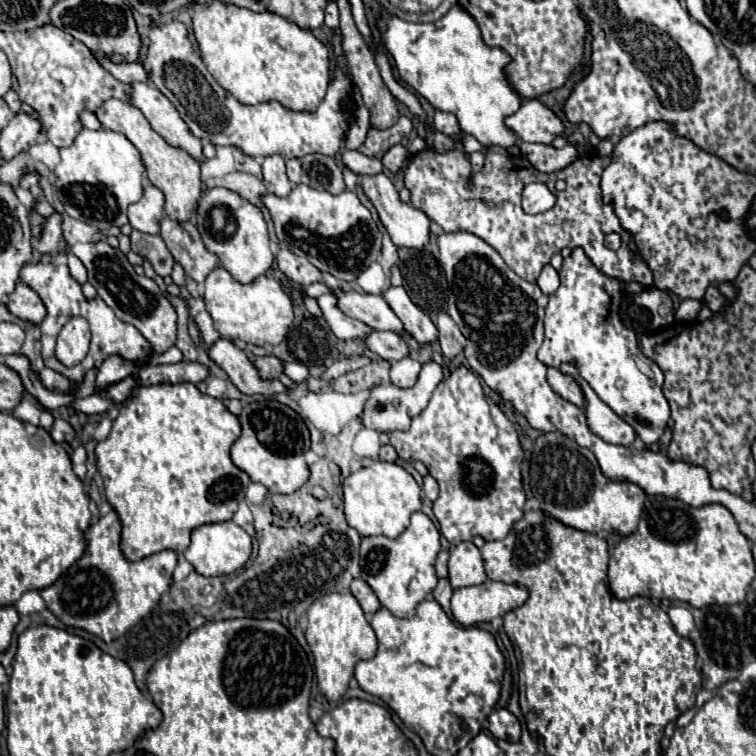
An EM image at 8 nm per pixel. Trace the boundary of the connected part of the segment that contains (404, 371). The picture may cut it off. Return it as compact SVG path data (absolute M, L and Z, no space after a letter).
M407 357L407 359L399 359L395 363L391 363L391 383L395 383L397 387L413 387L417 383L421 371L421 363Z

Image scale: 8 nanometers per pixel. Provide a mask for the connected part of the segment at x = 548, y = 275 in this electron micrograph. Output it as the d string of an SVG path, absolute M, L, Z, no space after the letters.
M545 265L543 271L541 271L541 275L539 275L539 279L537 279L537 285L539 285L539 289L545 295L553 293L559 287L559 275L557 275L557 271L551 265Z

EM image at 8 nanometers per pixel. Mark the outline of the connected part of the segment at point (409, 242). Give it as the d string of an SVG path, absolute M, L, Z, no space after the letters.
M385 173L359 175L359 185L363 187L363 191L365 191L367 199L373 203L373 207L377 209L383 227L387 229L391 241L397 247L415 247L415 249L421 249L429 241L429 223L431 223L429 217L423 211L415 209L411 203L403 203L399 199L399 193L395 191L391 179Z

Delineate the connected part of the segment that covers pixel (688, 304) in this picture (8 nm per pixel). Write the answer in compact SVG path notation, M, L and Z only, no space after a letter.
M685 299L685 301L681 301L677 311L675 311L675 319L677 321L693 321L693 319L697 319L701 307L703 307L703 301Z

